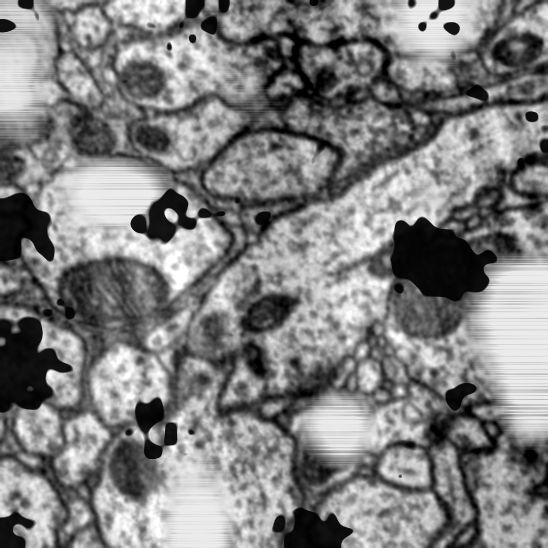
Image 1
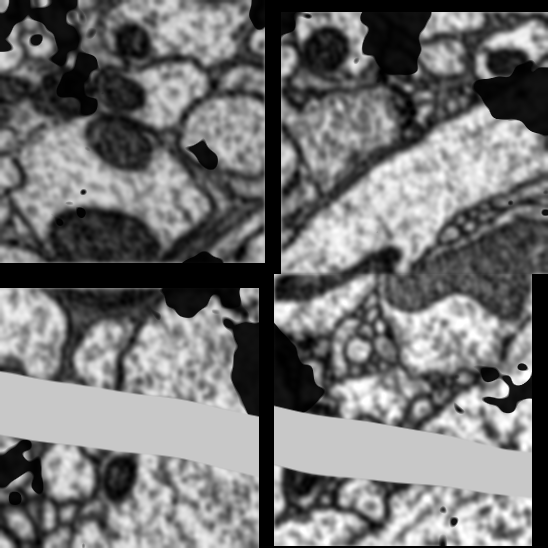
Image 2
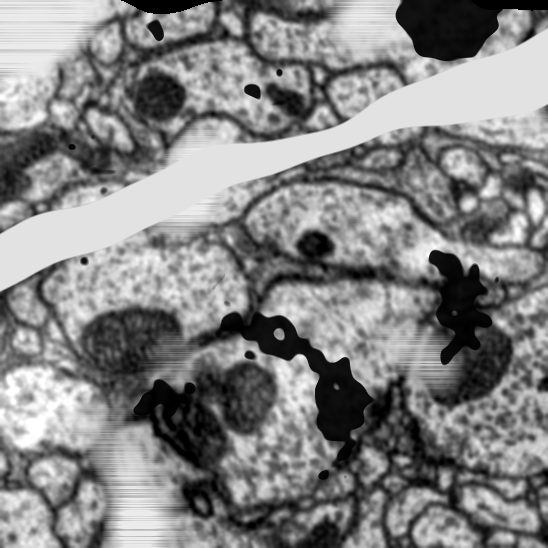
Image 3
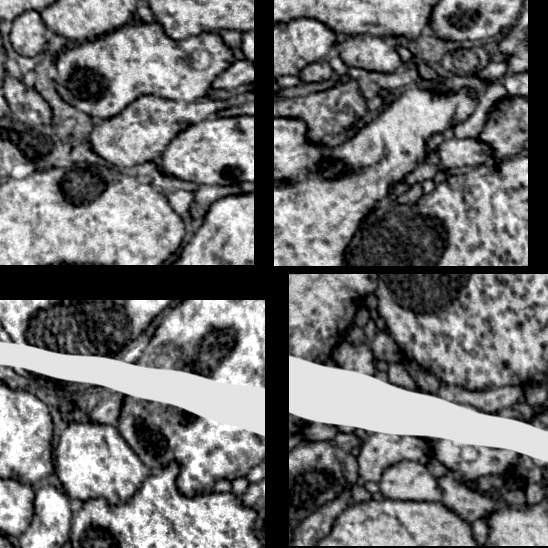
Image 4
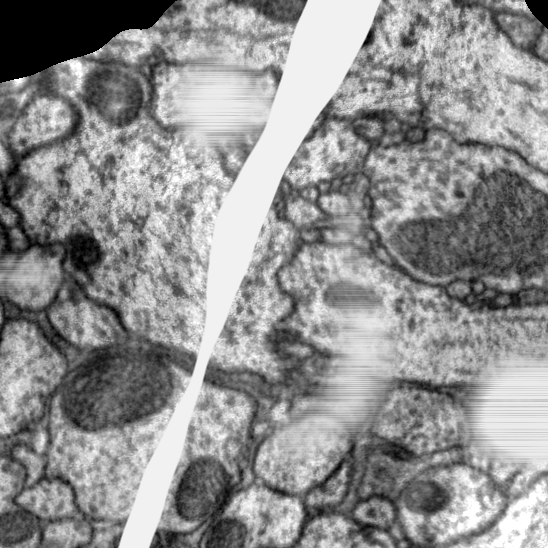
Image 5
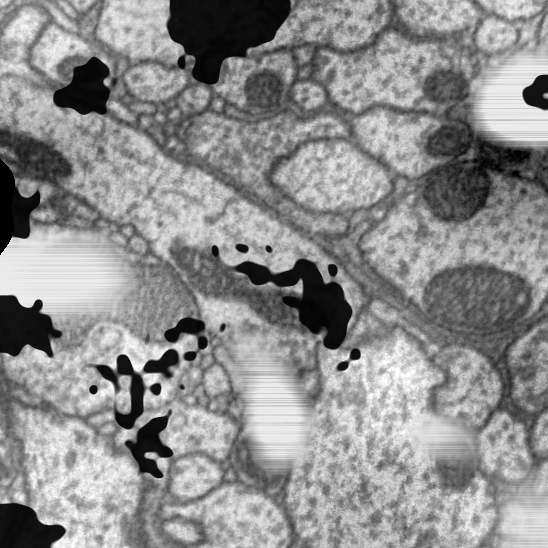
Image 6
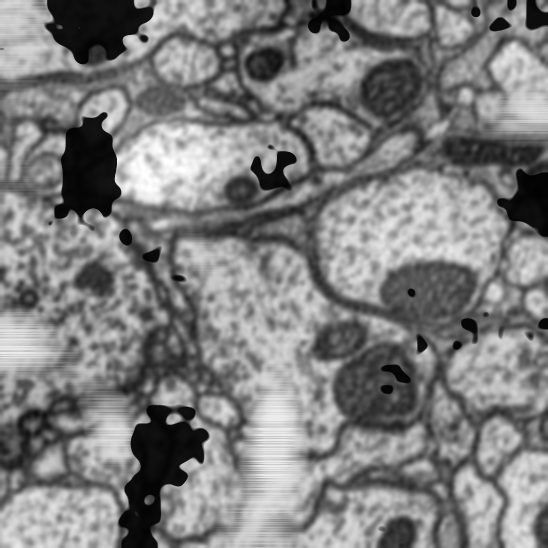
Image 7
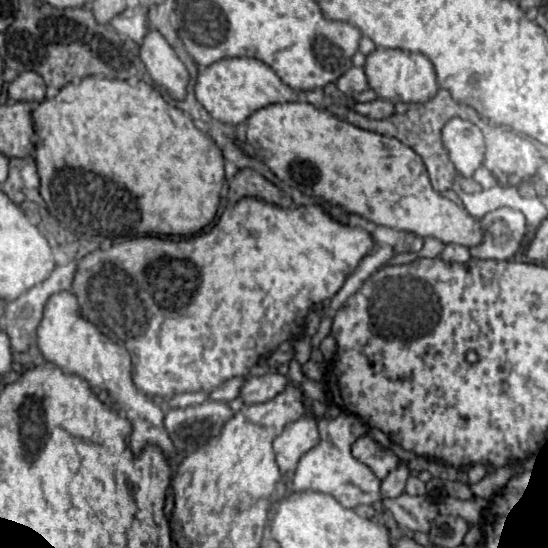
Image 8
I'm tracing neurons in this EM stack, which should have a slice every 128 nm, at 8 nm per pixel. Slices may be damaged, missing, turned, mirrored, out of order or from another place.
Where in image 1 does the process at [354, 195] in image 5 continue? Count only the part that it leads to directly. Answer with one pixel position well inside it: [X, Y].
[396, 372]

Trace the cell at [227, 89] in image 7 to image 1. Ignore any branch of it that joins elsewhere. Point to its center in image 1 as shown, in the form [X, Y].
[287, 85]

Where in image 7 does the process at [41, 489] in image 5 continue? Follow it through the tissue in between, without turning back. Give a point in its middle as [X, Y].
[531, 258]

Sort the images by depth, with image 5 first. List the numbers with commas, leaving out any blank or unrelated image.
5, 2, 6, 1, 4, 3, 8, 7

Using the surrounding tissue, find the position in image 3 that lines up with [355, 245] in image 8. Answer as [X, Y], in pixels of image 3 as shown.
[400, 312]

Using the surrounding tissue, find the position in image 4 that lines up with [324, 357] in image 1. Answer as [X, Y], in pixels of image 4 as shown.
[319, 337]

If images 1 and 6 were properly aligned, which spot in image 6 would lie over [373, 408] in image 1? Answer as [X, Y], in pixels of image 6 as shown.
[214, 418]

